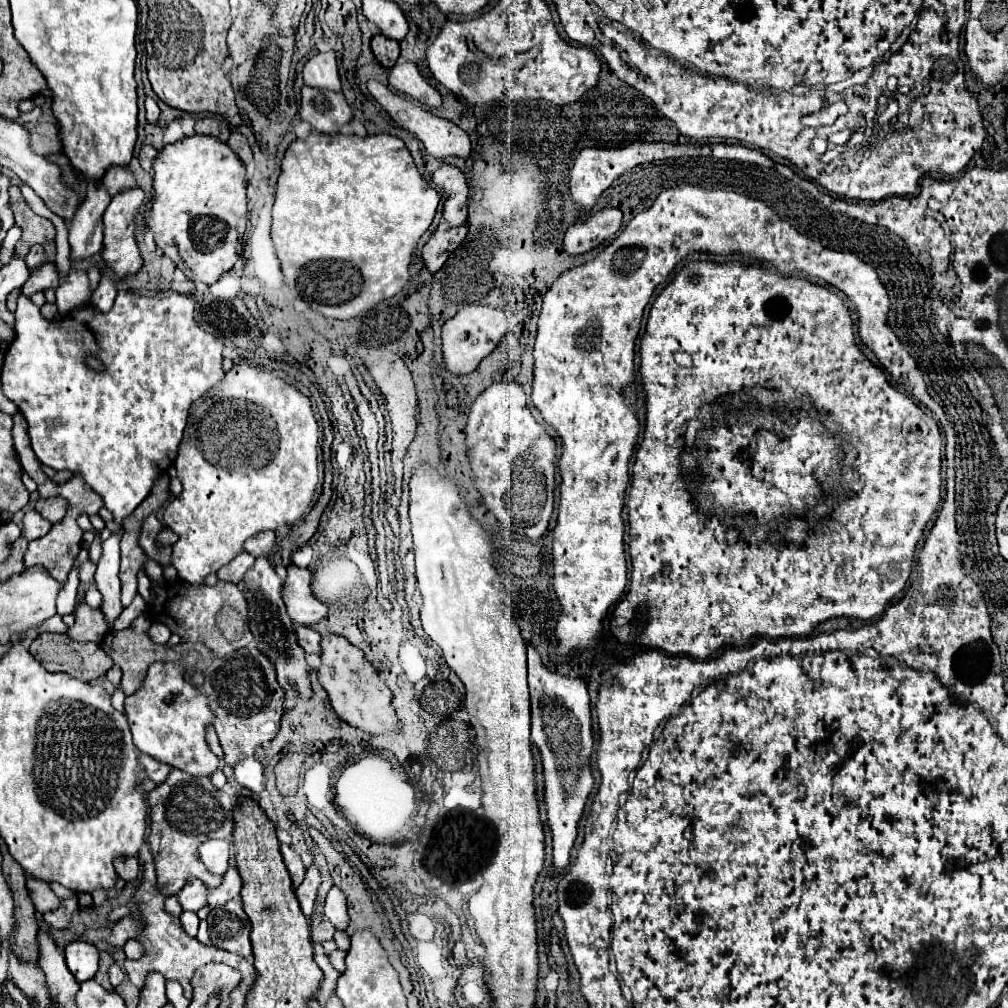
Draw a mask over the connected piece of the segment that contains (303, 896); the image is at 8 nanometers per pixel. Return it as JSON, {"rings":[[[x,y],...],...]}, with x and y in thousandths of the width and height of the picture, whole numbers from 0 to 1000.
{"rings":[[[307,860],[303,874],[293,882],[295,886],[295,894],[303,906],[303,910],[309,914],[309,906],[311,906],[311,896],[314,890],[314,880],[316,880],[316,862],[314,860]]]}

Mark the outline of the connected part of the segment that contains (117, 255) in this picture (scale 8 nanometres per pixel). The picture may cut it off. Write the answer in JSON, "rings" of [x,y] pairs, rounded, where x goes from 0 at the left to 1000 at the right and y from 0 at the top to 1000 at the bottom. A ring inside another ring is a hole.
{"rings":[[[134,186],[134,188],[126,188],[118,193],[114,193],[108,201],[108,205],[104,207],[102,211],[102,259],[106,261],[106,265],[118,273],[118,275],[128,275],[128,273],[134,273],[140,263],[142,263],[142,257],[138,253],[138,247],[136,247],[136,241],[134,241],[134,213],[136,213],[136,207],[144,201],[144,191]]]}

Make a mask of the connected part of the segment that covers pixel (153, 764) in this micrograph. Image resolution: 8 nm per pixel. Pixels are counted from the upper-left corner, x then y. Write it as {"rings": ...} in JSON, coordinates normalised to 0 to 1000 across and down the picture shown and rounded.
{"rings":[[[138,747],[138,757],[142,759],[146,771],[148,771],[152,777],[156,777],[156,779],[166,771],[166,765],[170,765],[170,761],[166,761],[164,757],[154,755],[154,753],[150,753],[150,751],[146,751],[146,749],[140,749],[140,747]]]}

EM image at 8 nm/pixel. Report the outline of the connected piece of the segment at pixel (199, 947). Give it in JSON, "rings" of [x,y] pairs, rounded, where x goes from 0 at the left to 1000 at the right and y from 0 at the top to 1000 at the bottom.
{"rings":[[[146,854],[146,856],[142,858],[142,872],[140,872],[140,876],[136,878],[130,894],[136,896],[136,902],[130,904],[128,910],[138,912],[138,914],[142,916],[142,924],[134,930],[138,936],[142,936],[142,949],[136,952],[126,951],[124,952],[124,957],[122,957],[132,977],[136,977],[136,979],[140,981],[142,975],[144,975],[144,969],[146,969],[150,963],[158,963],[166,973],[168,973],[168,971],[176,971],[176,973],[182,977],[182,981],[184,981],[184,989],[186,989],[188,993],[190,993],[191,979],[189,969],[191,969],[193,961],[199,959],[199,957],[203,957],[203,955],[209,955],[209,953],[215,953],[215,955],[219,953],[219,955],[225,955],[225,957],[233,957],[233,961],[239,963],[239,967],[241,967],[239,973],[245,973],[245,983],[251,979],[253,969],[255,969],[255,963],[253,963],[253,959],[251,959],[249,955],[245,955],[245,953],[243,953],[241,949],[237,949],[237,947],[229,947],[229,945],[225,945],[225,943],[221,943],[221,941],[215,941],[215,939],[207,939],[207,938],[197,936],[195,932],[188,930],[188,928],[180,922],[180,918],[176,918],[176,914],[174,914],[176,910],[164,910],[164,908],[166,908],[164,902],[162,902],[164,890],[158,888],[156,872],[154,872],[154,860],[152,860],[150,854]]]}

